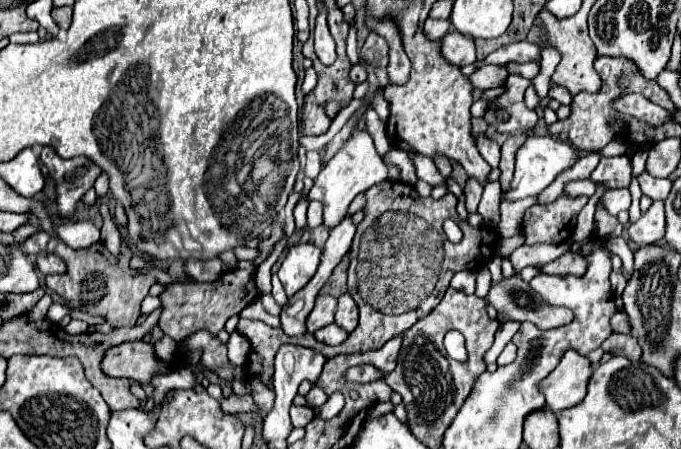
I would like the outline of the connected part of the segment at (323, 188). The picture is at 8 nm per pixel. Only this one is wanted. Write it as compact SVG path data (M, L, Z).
M352 128L348 140L340 146L340 150L322 166L320 174L314 178L314 186L308 192L308 200L320 200L324 204L324 226L334 228L346 214L348 204L354 200L356 194L368 190L376 182L388 180L386 164L378 156L374 148L374 140L368 130Z

